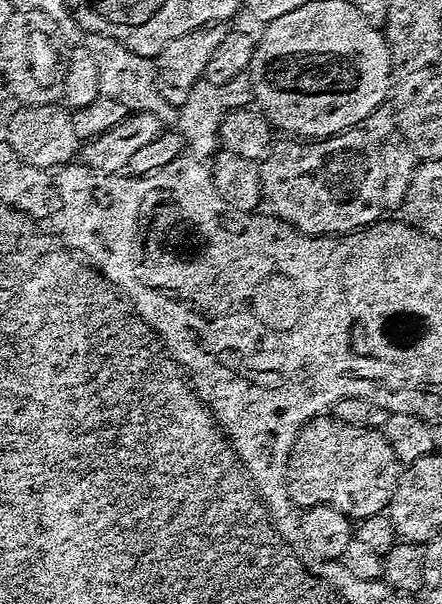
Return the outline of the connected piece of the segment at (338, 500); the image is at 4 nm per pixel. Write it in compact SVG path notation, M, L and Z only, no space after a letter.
M321 416L301 430L288 456L288 494L297 507L333 506L359 520L387 507L401 469L381 431L354 428L331 416Z

